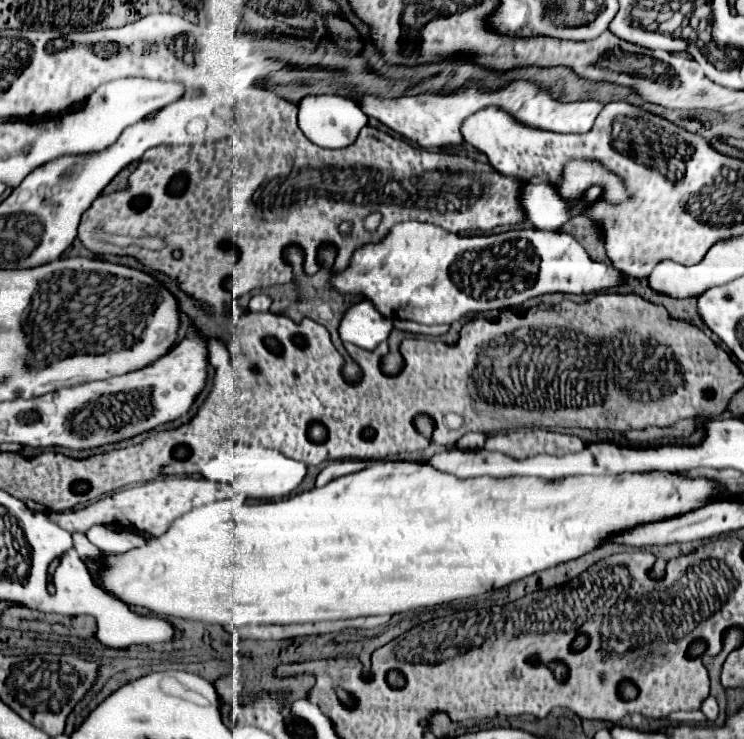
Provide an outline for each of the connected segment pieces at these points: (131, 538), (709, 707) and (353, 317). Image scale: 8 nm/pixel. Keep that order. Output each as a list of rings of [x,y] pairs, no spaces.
[[[93,526],[89,528],[87,532],[87,538],[97,546],[101,548],[103,552],[113,552],[113,554],[125,554],[133,548],[141,548],[147,544],[147,540],[139,534],[133,534],[133,532],[115,532],[107,526]]]
[[[709,695],[701,706],[701,711],[705,714],[706,718],[710,721],[715,721],[719,715],[719,706],[714,697]]]
[[[363,300],[345,312],[339,324],[339,336],[343,342],[355,344],[363,350],[375,350],[387,340],[391,328],[391,320],[385,320],[369,300]]]

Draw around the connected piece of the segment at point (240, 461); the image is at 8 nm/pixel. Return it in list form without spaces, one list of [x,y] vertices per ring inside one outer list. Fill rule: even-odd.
[[[233,444],[225,450],[221,450],[205,468],[203,478],[213,482],[227,482],[231,484],[241,496],[255,498],[255,500],[279,500],[283,496],[289,496],[293,490],[301,486],[301,482],[307,476],[307,464],[287,458],[277,450],[267,450],[261,446],[245,446],[245,444]]]

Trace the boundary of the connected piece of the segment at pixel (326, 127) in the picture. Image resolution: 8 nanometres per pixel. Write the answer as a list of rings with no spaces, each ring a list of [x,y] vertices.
[[[307,96],[299,102],[299,128],[317,146],[329,150],[343,150],[357,142],[361,128],[365,128],[369,118],[357,108],[351,98],[345,96]]]

